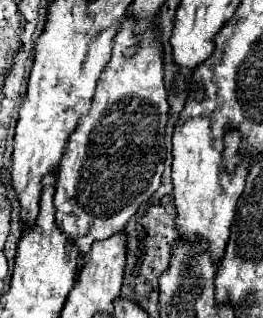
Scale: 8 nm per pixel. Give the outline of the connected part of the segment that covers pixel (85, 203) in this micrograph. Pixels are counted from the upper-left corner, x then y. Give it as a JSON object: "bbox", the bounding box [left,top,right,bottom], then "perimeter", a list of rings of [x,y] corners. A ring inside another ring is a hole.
{"bbox":[55,19,167,253],"perimeter":[[[131,19],[119,27],[119,35],[115,35],[115,45],[111,59],[97,81],[97,89],[93,95],[91,111],[79,121],[79,129],[71,135],[67,153],[57,171],[55,185],[55,219],[59,229],[71,237],[71,241],[79,247],[81,253],[89,253],[91,245],[97,239],[107,239],[123,233],[127,221],[137,213],[139,205],[147,201],[157,187],[161,185],[163,161],[165,161],[165,125],[167,125],[167,89],[163,83],[163,51],[157,41],[155,29],[147,33],[147,41],[143,41],[143,49],[135,53],[135,57],[123,57],[127,47],[135,45],[135,35],[131,33]]]}

